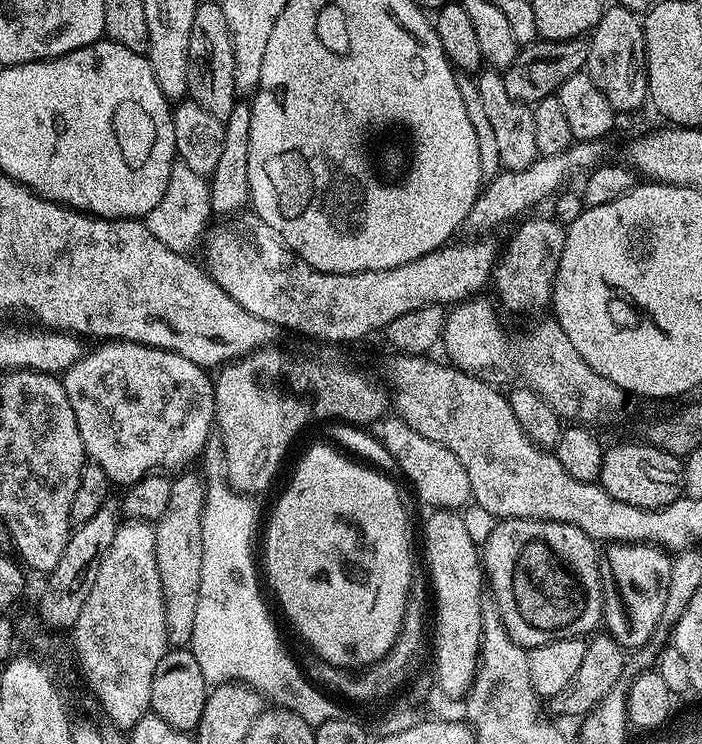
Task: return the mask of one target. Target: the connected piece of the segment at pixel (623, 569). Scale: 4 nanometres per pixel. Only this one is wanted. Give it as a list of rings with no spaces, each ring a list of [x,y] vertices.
[[[612,542],[605,548],[608,549],[603,549],[600,561],[600,578],[604,581],[602,624],[621,648],[638,648],[661,625],[664,617],[672,556],[655,544]]]

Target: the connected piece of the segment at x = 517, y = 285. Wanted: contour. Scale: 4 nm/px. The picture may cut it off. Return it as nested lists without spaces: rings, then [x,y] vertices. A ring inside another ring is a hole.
[[[528,220],[515,225],[516,233],[508,245],[497,255],[496,266],[492,269],[491,287],[496,287],[495,299],[499,307],[508,312],[528,312],[531,308],[549,307],[552,298],[552,278],[556,271],[556,260],[564,245],[565,229],[559,220]]]

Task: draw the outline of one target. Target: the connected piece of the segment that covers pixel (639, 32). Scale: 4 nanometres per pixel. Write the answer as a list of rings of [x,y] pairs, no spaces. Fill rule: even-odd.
[[[619,6],[605,7],[588,40],[588,77],[606,94],[617,113],[645,107],[648,99],[648,67],[644,57],[644,25],[637,13]]]

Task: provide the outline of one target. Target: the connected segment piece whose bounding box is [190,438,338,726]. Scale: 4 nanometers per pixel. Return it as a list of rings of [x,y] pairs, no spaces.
[[[209,439],[204,445],[199,464],[199,475],[204,478],[204,509],[201,518],[202,576],[198,582],[198,608],[194,610],[190,650],[198,662],[198,670],[202,670],[202,678],[210,686],[233,682],[246,684],[260,693],[261,697],[268,699],[269,696],[273,705],[289,708],[294,714],[298,714],[298,718],[313,726],[337,719],[336,704],[332,701],[335,699],[313,684],[301,665],[300,668],[296,665],[295,658],[280,641],[280,632],[260,597],[260,580],[256,577],[258,560],[257,557],[256,560],[252,557],[252,535],[256,532],[256,504],[252,500],[255,499],[251,495],[234,491],[228,485],[228,478],[224,474],[224,451],[219,439]]]

